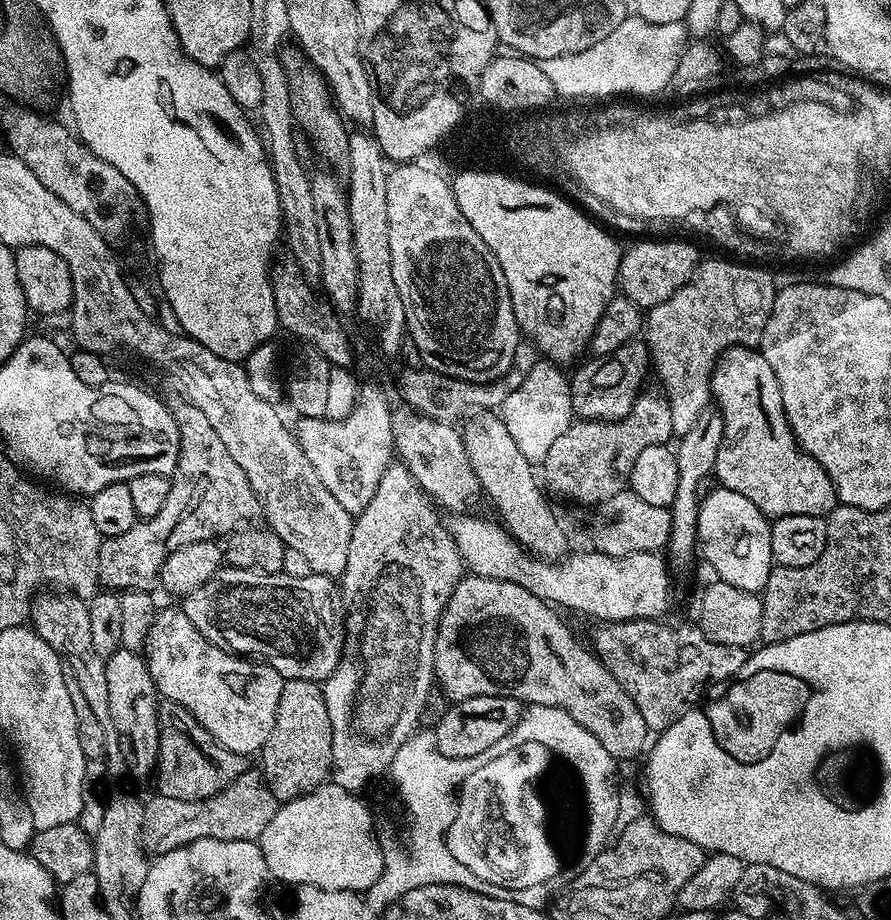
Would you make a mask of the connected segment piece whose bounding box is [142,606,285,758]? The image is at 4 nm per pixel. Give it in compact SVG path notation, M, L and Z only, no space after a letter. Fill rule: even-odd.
M161 607L154 618L154 626L150 626L150 634L144 643L142 653L148 662L150 678L154 678L157 693L163 699L173 700L194 714L194 718L206 729L214 739L226 750L234 750L240 756L248 758L250 754L259 753L264 747L266 738L270 738L270 730L274 730L274 718L278 710L278 698L282 694L284 677L277 674L268 664L259 663L230 652L223 652L214 646L186 618L183 607Z

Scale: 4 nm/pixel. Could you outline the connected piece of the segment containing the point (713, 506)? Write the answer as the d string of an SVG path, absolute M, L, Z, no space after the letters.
M716 486L712 493L705 495L698 510L698 552L716 571L715 575L738 590L757 594L763 593L766 582L774 567L770 550L772 525L769 517L760 513L750 498L742 498L734 490Z

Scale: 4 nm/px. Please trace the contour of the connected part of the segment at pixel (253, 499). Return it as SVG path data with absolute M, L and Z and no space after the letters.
M180 402L180 405L172 408L172 417L178 426L180 449L178 466L170 478L170 494L166 494L166 502L162 502L162 510L158 510L158 514L141 519L134 526L130 526L126 534L109 536L101 543L98 574L99 583L105 589L115 590L117 593L134 590L152 592L159 585L162 562L166 562L166 558L170 558L174 550L182 550L182 546L190 546L203 540L227 537L241 526L255 521L252 520L255 516L261 515L260 499L256 497L250 486L250 478L246 478L242 466L234 462L230 450L226 450L226 445L222 443L222 438L218 438L214 426L210 426L206 414L202 414L202 410L198 410L192 404Z

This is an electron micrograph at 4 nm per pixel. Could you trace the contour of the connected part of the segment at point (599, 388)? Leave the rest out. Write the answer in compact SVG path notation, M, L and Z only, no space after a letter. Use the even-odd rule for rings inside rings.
M637 338L618 346L605 356L588 358L588 361L577 370L571 373L568 389L572 399L573 413L582 420L620 420L626 414L630 414L632 404L637 396L641 395L644 384L644 375L650 372L650 357L648 354L648 345L643 339Z

